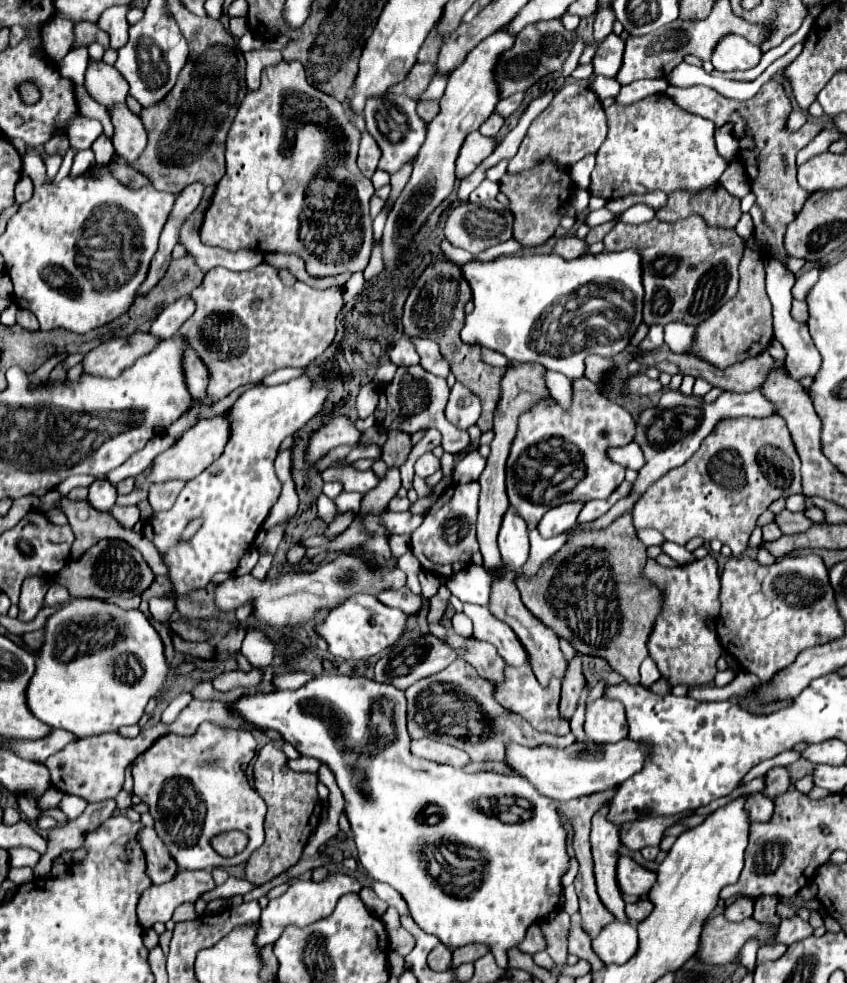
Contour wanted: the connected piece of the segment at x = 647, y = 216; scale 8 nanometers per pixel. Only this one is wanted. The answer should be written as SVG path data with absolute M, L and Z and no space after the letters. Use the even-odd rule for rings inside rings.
M636 204L632 208L628 208L626 212L622 212L618 218L614 218L616 222L624 222L624 224L644 224L644 222L650 222L654 220L656 216L656 210L646 206L646 204Z

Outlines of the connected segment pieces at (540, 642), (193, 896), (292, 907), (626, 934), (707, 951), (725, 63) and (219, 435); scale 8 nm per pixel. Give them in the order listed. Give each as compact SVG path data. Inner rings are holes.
M508 572L504 578L496 580L496 584L492 586L490 612L494 616L498 616L500 620L504 620L516 632L516 636L520 638L520 642L528 650L528 656L530 656L530 662L532 662L532 670L534 670L536 678L542 682L542 686L548 686L550 678L564 680L564 670L568 668L568 662L566 662L566 658L564 658L564 654L560 650L560 638L548 626L544 626L536 616L532 616L530 610L522 604L520 592L518 592L516 584L512 582L514 576L516 576L514 572Z
M182 870L172 882L152 884L144 890L138 902L138 920L144 928L150 928L154 922L168 922L180 904L196 902L202 892L212 888L214 880L208 870Z
M330 874L326 880L322 882L312 882L312 880L296 880L292 882L292 886L288 888L286 894L282 894L280 898L270 900L270 904L262 910L262 930L256 938L258 946L266 946L266 944L274 944L278 940L278 936L288 928L288 926L310 926L312 922L318 922L320 918L326 918L334 912L336 902L340 900L340 896L350 893L360 892L360 882L348 874Z
M612 922L592 940L592 948L604 964L628 962L638 948L636 926L630 922Z
M714 916L704 924L700 934L700 950L692 960L694 964L732 964L748 938L758 936L760 942L766 942L772 932L774 928L768 928L754 918L732 924L726 922L724 916Z
M726 36L718 42L712 54L712 64L720 72L732 72L732 70L748 70L760 62L762 50L758 46L752 46L746 38L740 36Z
M226 416L198 420L198 424L192 426L188 432L184 432L176 444L172 444L166 452L162 452L154 458L154 462L150 464L150 470L148 470L148 478L144 482L158 484L158 482L168 482L168 480L184 480L184 482L192 480L222 454L226 442L228 442L228 436L230 436L230 420Z

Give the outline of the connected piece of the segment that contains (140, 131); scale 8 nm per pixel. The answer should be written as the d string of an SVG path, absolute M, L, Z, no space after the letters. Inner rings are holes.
M124 104L124 106L114 106L110 110L110 118L114 124L112 144L116 154L128 162L134 162L146 148L146 130L138 114L134 114L128 108L128 104Z

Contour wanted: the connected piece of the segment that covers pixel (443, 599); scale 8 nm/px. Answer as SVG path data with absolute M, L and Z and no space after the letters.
M442 584L436 592L436 596L430 598L430 612L428 612L428 622L430 624L438 624L446 606L448 606L448 598L450 598L450 590Z

